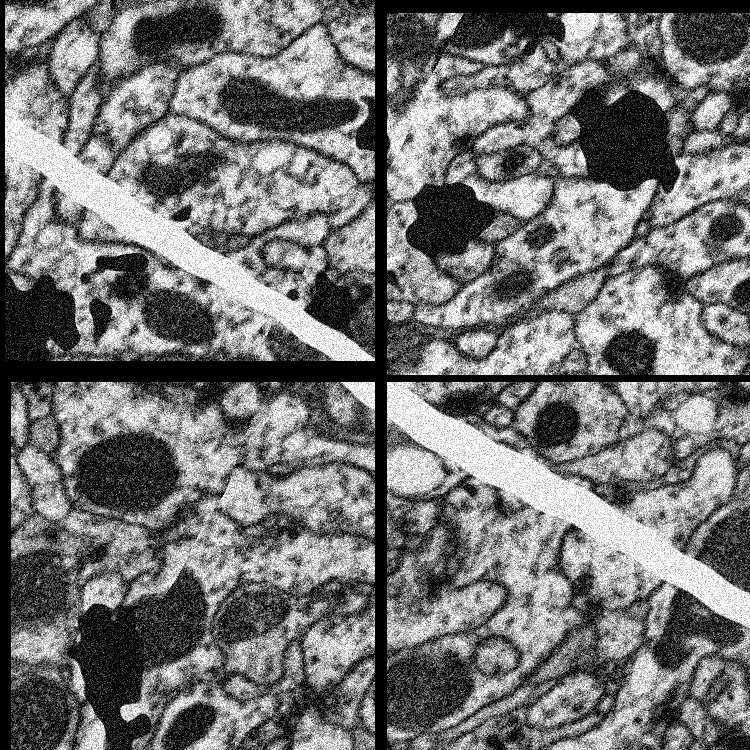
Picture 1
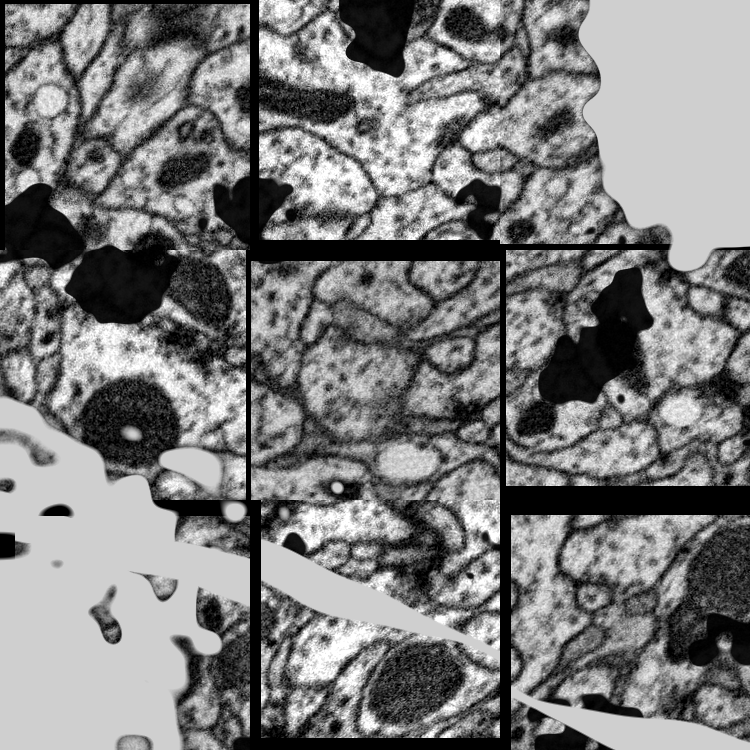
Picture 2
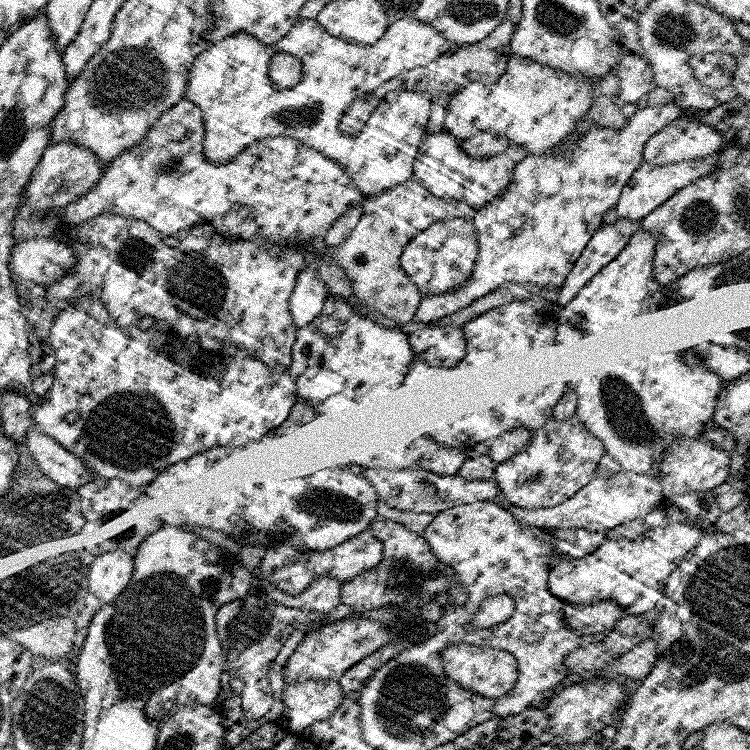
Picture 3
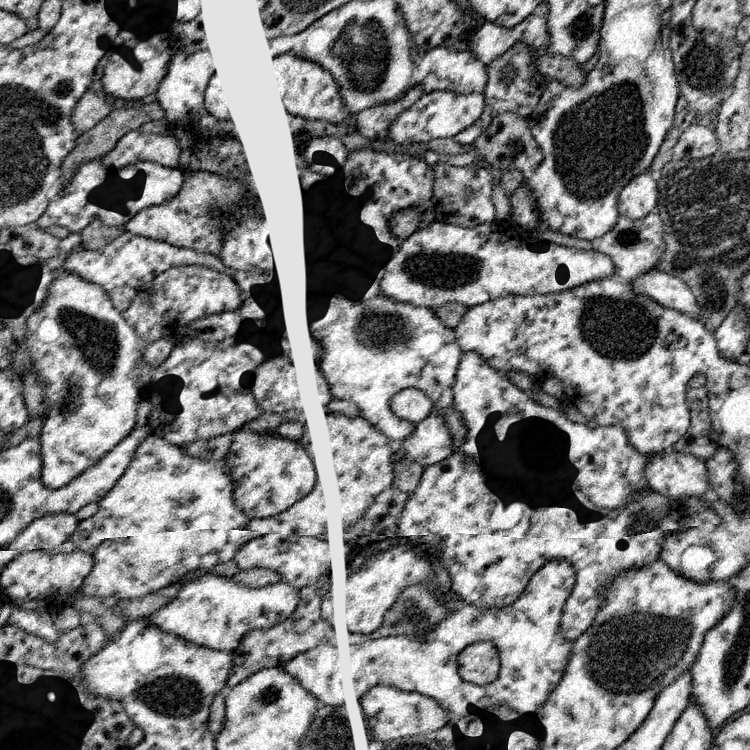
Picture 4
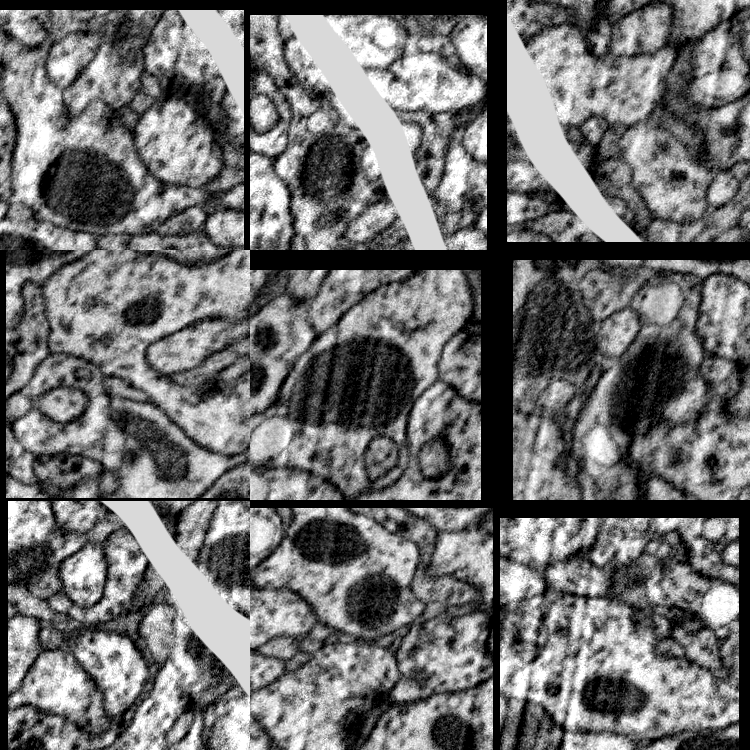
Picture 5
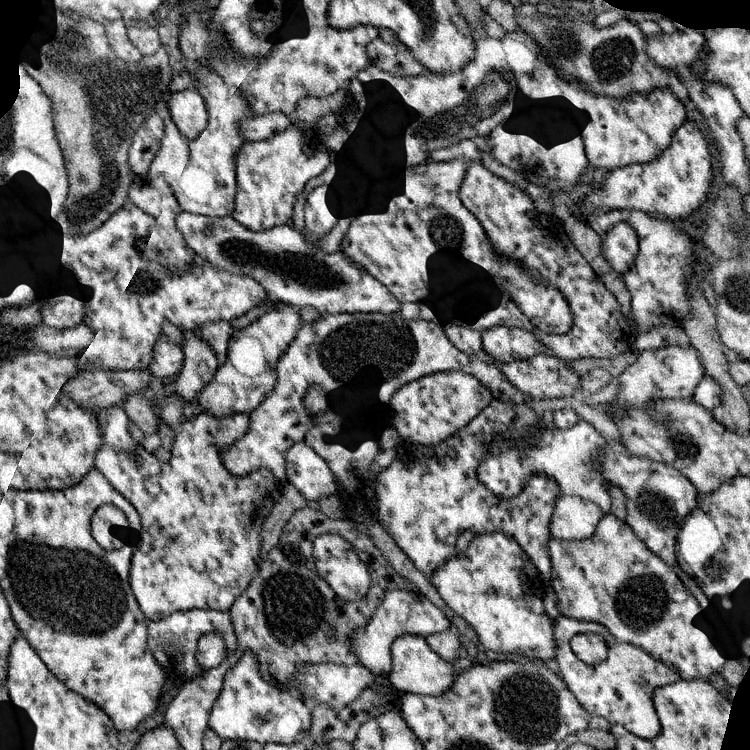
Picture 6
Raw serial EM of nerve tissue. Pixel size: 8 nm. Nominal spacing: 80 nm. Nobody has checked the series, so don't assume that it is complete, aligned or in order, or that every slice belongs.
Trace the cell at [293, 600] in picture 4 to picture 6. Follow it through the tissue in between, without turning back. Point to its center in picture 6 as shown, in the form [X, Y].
[416, 669]

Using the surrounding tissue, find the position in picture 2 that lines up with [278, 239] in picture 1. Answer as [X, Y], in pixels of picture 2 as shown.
[288, 226]

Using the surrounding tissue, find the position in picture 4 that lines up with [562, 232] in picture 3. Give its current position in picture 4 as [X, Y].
[140, 498]

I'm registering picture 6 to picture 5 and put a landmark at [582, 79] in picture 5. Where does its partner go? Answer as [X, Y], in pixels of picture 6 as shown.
[534, 459]

